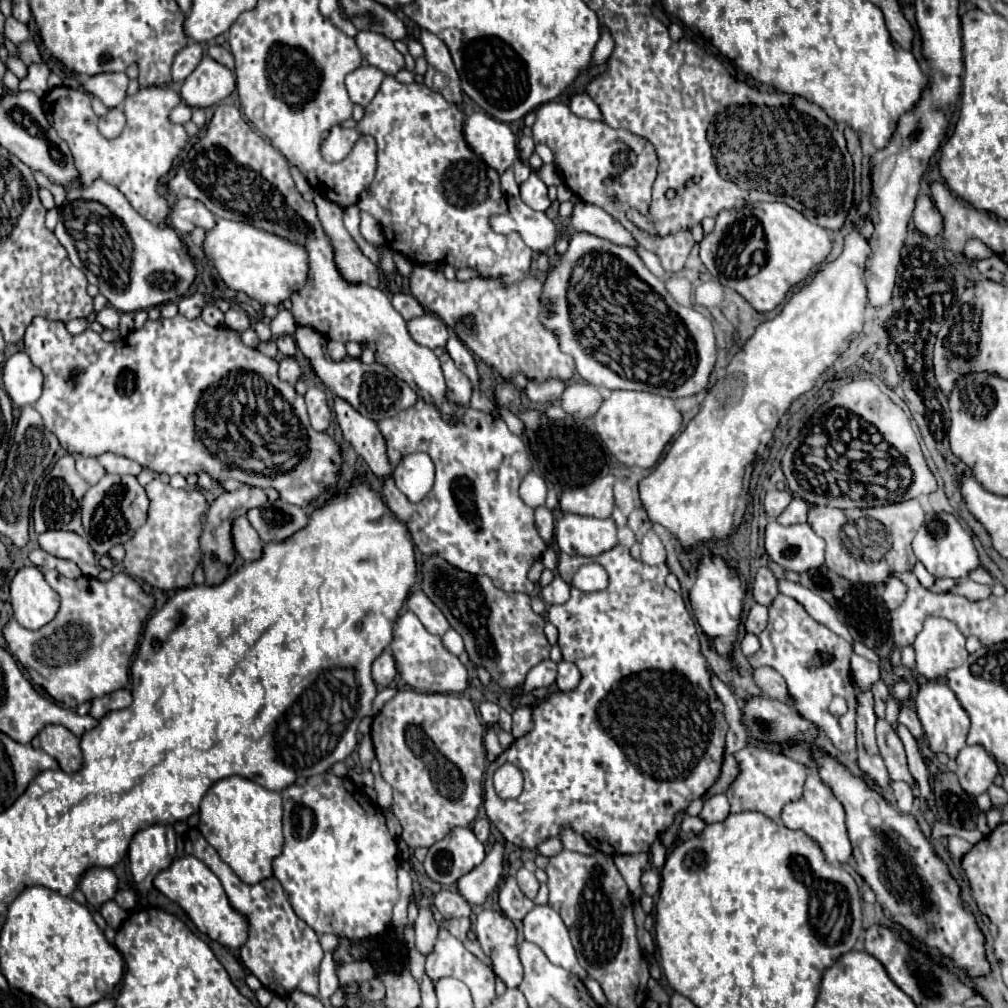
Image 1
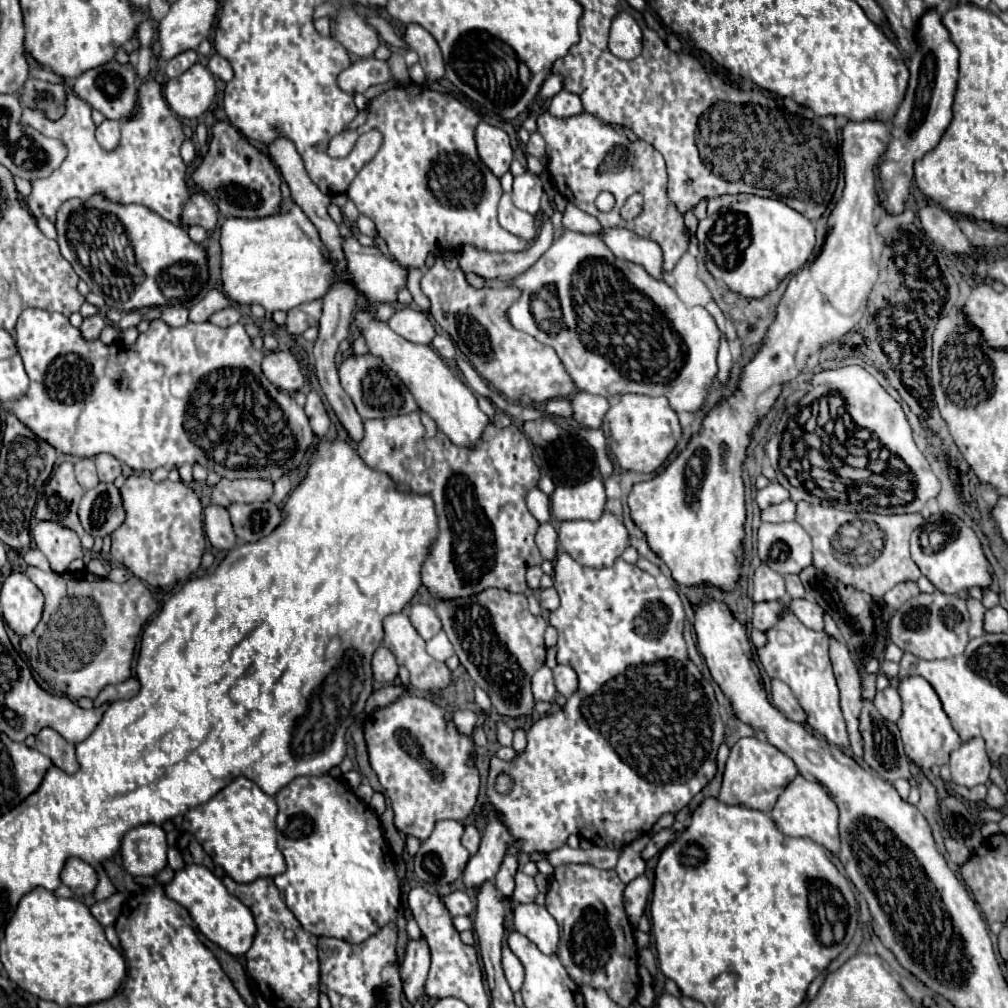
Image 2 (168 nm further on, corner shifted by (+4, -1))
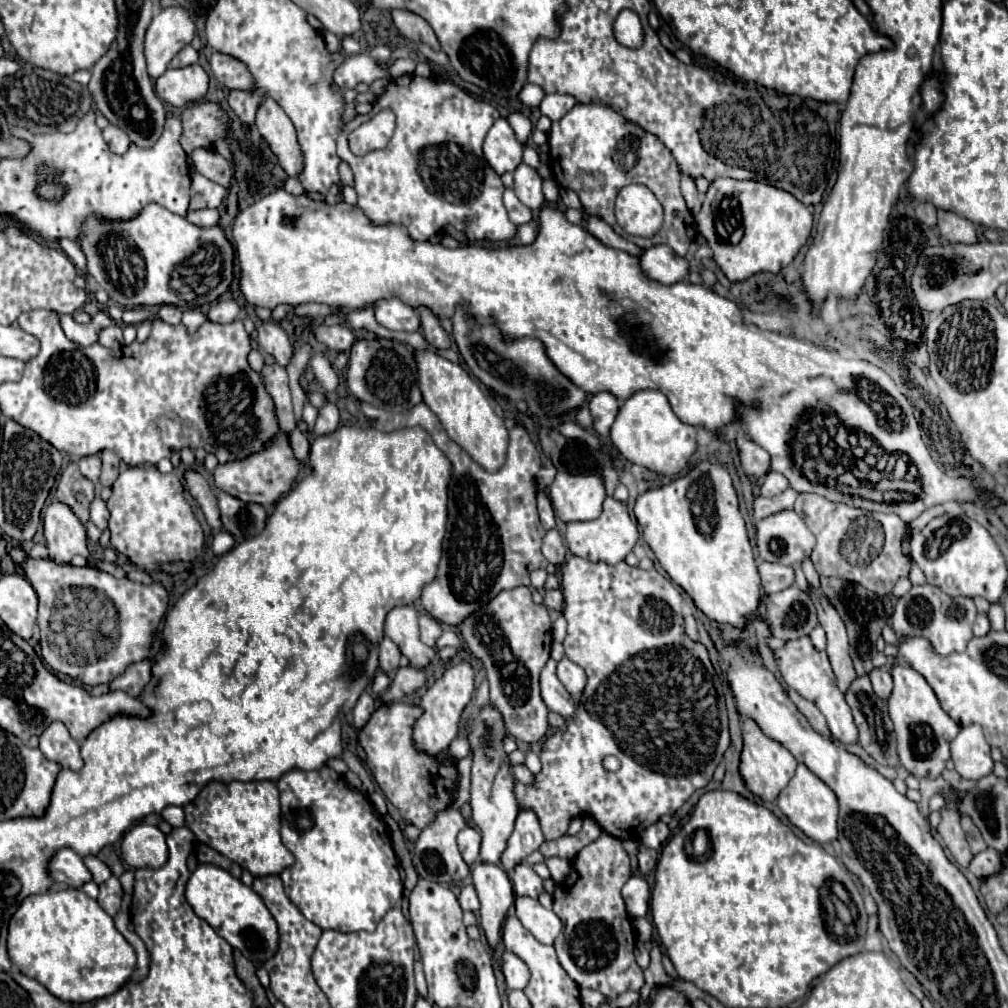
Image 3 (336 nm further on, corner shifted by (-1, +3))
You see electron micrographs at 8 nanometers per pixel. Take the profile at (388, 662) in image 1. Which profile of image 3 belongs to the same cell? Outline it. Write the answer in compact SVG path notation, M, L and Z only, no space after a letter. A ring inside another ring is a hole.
M384 637L384 641L380 643L380 669L384 673L394 673L398 669L398 661L400 661L400 649L396 647L396 643L388 637Z

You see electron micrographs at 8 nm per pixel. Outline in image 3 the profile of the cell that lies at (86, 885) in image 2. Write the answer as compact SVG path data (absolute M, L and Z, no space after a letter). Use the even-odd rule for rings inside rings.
M60 849L52 857L50 875L54 881L62 881L76 889L80 889L84 883L92 881L92 873L84 865L84 859L72 849Z

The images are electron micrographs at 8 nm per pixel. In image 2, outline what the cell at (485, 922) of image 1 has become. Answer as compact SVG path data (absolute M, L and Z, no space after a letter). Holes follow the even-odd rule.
M503 947L503 971L505 971L505 977L509 981L509 987L513 991L519 991L523 985L525 973L523 973L521 961L513 955L513 951L509 947Z

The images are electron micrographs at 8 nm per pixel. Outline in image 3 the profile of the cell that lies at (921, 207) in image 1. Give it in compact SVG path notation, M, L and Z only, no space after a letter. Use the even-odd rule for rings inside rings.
M938 209L938 231L940 231L940 237L948 243L976 243L978 241L974 223L952 211Z

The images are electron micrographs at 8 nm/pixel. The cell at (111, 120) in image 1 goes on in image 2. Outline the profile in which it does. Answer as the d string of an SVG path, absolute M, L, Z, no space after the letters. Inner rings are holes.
M105 119L97 127L97 141L99 141L99 145L105 151L113 151L119 145L119 137L121 137L121 125L119 125L119 121Z

